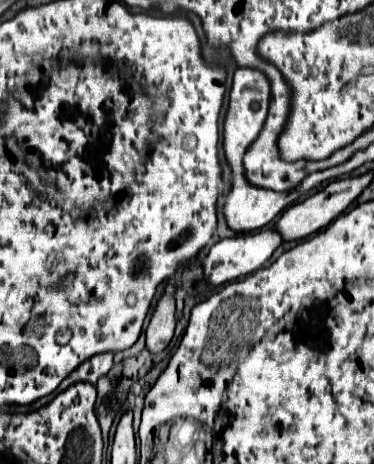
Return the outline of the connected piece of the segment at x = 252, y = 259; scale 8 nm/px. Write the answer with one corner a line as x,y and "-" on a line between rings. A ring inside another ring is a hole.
274,228
256,232
256,234
246,234
246,236
242,234
242,236
224,238
224,240
216,242
216,244
210,248
208,256
206,256
204,262
202,262
206,280
208,280
210,284
214,284
214,286
220,286
220,284
238,280
238,278
242,278
242,276
248,276
248,274
256,272
258,268
262,268
280,244
282,244
282,236
280,236

